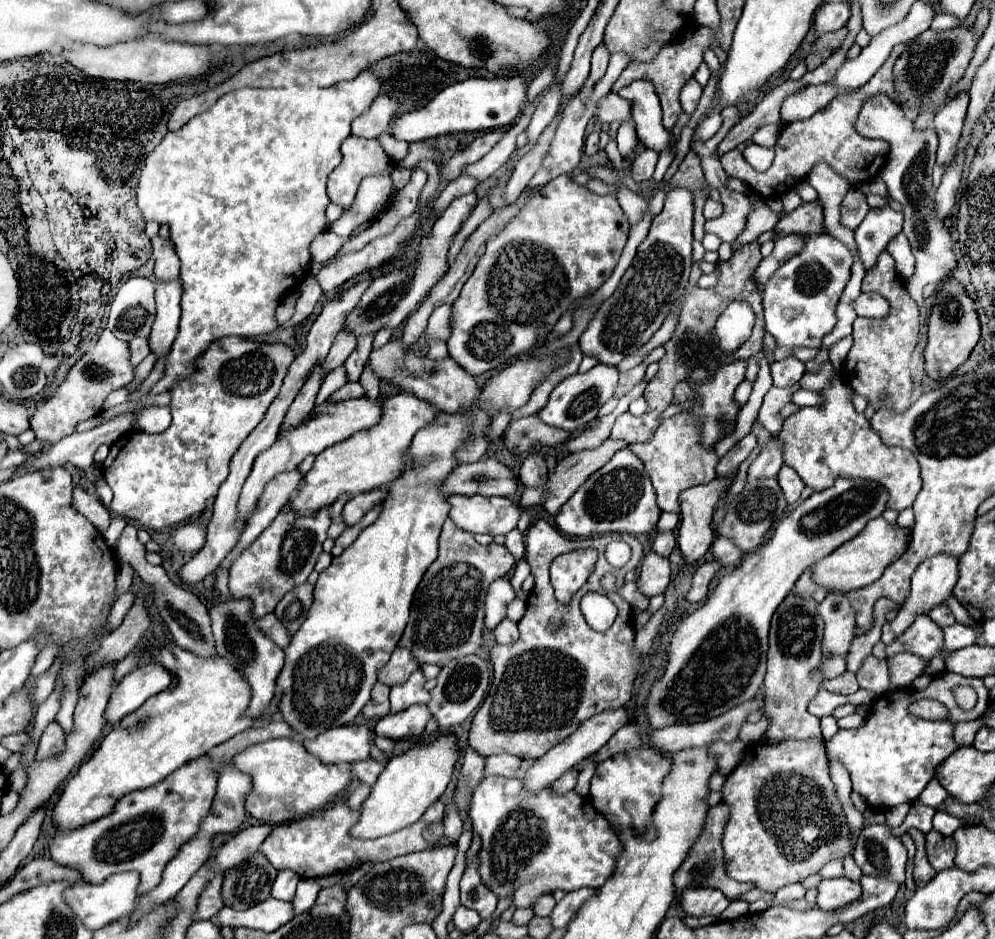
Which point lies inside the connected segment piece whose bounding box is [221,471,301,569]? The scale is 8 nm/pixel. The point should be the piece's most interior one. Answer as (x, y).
(277, 492)

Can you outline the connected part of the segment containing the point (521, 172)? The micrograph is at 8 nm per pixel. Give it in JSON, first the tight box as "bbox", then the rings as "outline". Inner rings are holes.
{"bbox":[503,111,561,207],"outline":[[[559,111],[557,117],[551,121],[553,125],[547,127],[547,129],[541,133],[537,145],[535,145],[527,155],[523,155],[523,157],[517,161],[515,171],[513,171],[513,175],[511,175],[511,179],[507,181],[507,187],[505,187],[505,191],[503,191],[503,201],[505,201],[503,205],[505,205],[505,207],[513,205],[513,203],[519,199],[519,195],[521,195],[523,189],[527,187],[529,179],[533,177],[533,173],[539,169],[541,159],[543,159],[545,153],[547,153],[549,141],[553,139],[553,131],[555,131],[555,127],[557,127],[557,123],[559,123],[559,117],[561,117],[561,111]]]}

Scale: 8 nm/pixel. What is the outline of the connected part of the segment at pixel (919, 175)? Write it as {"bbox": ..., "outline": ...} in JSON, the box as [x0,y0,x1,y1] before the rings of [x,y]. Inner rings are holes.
{"bbox":[855,95,957,308],"outline":[[[873,95],[869,97],[855,121],[855,131],[867,139],[883,139],[891,145],[889,159],[885,167],[881,169],[881,179],[885,181],[889,189],[889,197],[901,203],[905,223],[903,233],[909,239],[911,251],[915,255],[915,273],[911,279],[907,279],[907,287],[911,291],[911,297],[920,308],[924,298],[921,298],[921,291],[929,283],[939,283],[947,279],[953,269],[957,267],[957,257],[953,253],[953,241],[949,229],[935,217],[935,203],[933,203],[933,181],[931,171],[935,165],[935,151],[937,151],[937,137],[933,129],[915,131],[913,121],[905,119],[903,111],[897,109],[897,105],[885,95]]]}

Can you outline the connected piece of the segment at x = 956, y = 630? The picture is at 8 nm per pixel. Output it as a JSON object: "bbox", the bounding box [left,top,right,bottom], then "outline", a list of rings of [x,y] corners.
{"bbox":[943,623,977,651],"outline":[[[959,623],[943,629],[943,635],[945,635],[943,651],[957,651],[957,649],[975,645],[975,641],[977,641],[977,631],[973,627],[965,627]]]}

